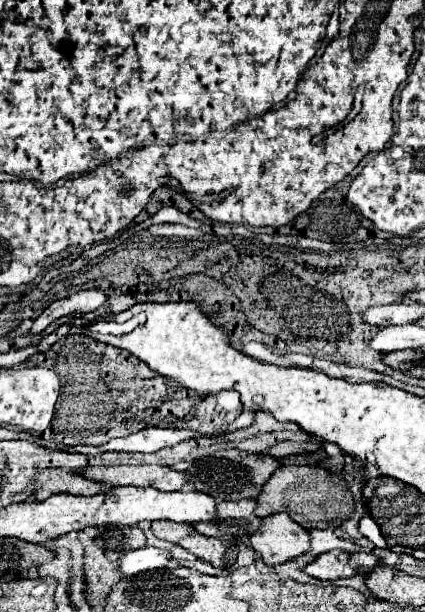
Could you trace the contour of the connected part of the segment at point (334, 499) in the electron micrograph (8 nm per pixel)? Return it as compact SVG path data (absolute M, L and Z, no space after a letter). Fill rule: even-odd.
M289 465L277 468L267 480L267 484L263 486L255 502L257 502L257 508L255 508L257 516L287 512L297 524L305 526L307 530L337 528L353 514L353 496L345 480L339 476L333 476L331 472L323 470L319 465Z

